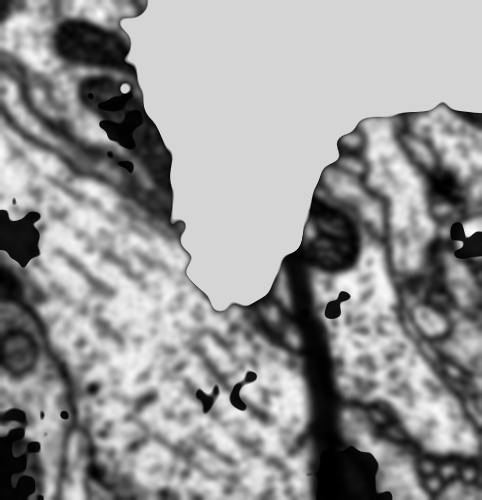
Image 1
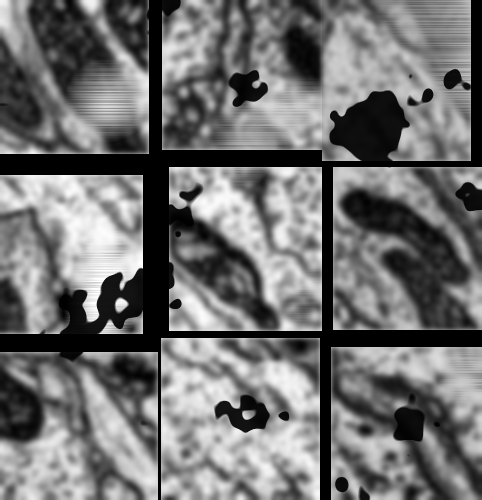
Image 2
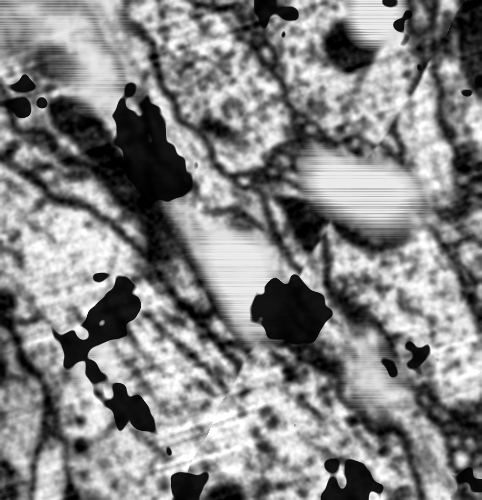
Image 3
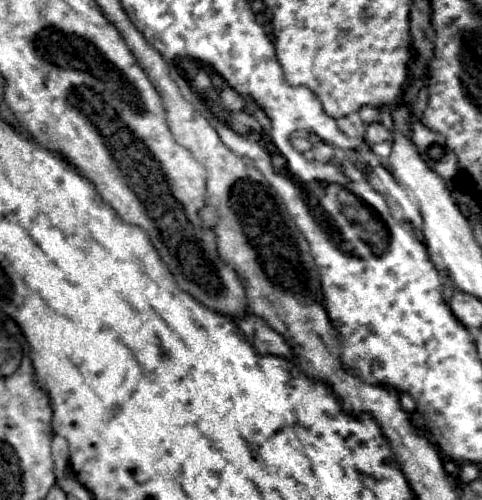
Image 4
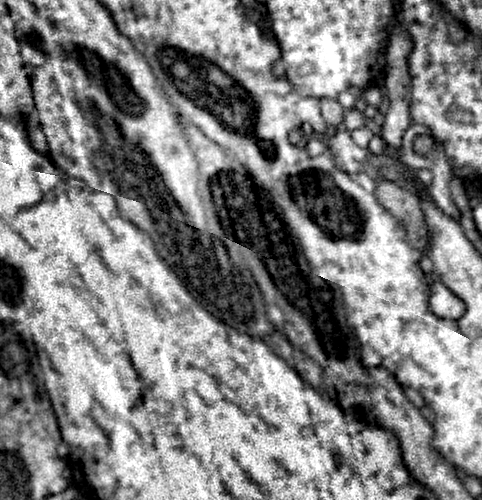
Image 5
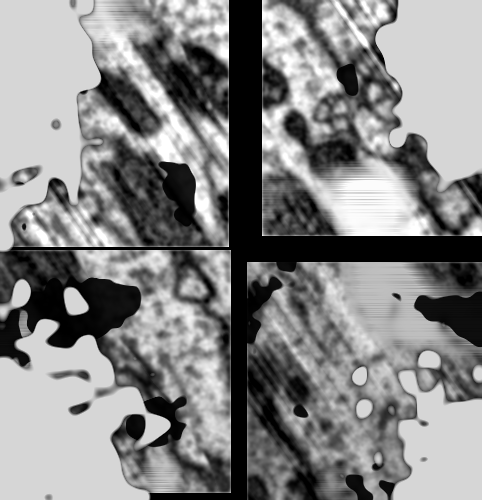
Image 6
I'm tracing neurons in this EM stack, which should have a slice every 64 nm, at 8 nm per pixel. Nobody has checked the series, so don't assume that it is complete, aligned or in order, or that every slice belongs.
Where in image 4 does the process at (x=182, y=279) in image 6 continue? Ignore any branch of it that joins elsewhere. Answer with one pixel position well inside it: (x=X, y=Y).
(x=471, y=311)

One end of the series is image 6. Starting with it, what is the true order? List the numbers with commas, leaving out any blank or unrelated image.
6, 5, 2, 4, 1, 3

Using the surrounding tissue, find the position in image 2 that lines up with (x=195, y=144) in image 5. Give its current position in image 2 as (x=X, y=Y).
(x=196, y=313)

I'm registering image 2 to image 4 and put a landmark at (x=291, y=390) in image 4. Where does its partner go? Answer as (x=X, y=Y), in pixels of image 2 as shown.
(x=310, y=394)

